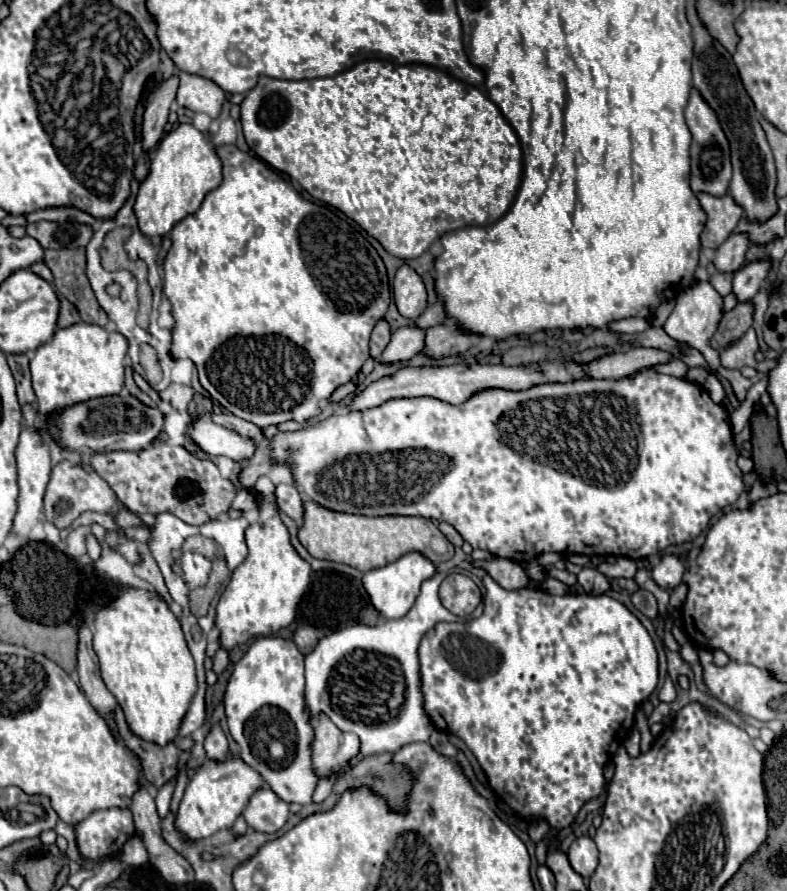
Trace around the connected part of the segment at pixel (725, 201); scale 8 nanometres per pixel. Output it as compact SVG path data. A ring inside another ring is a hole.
M697 193L697 199L707 215L705 229L701 233L701 247L717 249L735 229L743 211L727 193L725 197L709 197L709 193Z

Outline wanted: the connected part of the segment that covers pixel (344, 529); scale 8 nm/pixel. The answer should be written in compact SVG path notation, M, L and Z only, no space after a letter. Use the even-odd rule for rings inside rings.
M313 501L305 503L305 519L299 529L299 541L315 559L327 559L327 561L353 565L355 569L363 573L375 567L393 563L411 551L421 553L435 565L449 561L455 553L453 545L447 541L447 537L437 529L437 525L431 519L363 517L363 515L333 513L329 509L321 509L319 505L313 505Z

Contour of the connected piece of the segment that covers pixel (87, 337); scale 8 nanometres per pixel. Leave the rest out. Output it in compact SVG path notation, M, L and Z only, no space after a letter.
M75 323L57 329L53 339L43 343L31 357L31 377L39 413L47 415L93 397L117 395L125 381L123 359L127 355L127 345L121 333L109 333L93 323Z

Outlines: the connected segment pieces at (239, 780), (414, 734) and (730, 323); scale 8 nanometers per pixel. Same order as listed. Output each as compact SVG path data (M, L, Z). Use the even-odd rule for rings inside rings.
M229 755L225 761L207 759L201 765L201 769L197 769L189 779L189 785L185 789L183 801L175 817L175 825L189 839L207 839L221 829L229 829L235 823L235 819L243 813L251 795L263 787L263 777L241 757Z
M435 573L433 577L429 577L427 581L423 581L421 593L419 593L419 597L417 597L413 609L411 609L405 617L401 617L401 619L397 619L397 621L379 623L379 625L373 625L373 627L367 627L367 625L359 623L345 627L341 629L341 631L333 633L333 635L323 637L323 639L317 643L317 647L315 647L309 655L305 656L305 701L312 713L323 711L323 713L327 713L327 715L331 717L331 721L333 721L341 731L353 731L353 733L359 735L359 739L361 739L361 757L357 757L357 761L363 759L363 757L371 757L371 755L375 755L375 753L399 751L403 745L407 745L407 743L411 743L411 741L425 741L425 743L429 741L429 735L431 735L431 731L433 731L433 723L429 721L429 717L425 717L425 711L421 709L421 681L419 681L419 673L417 673L417 645L419 645L421 637L429 631L429 627L433 627L435 623L439 623L439 621L461 621L461 617L455 617L453 613L449 613L449 611L441 605L439 595L437 595L437 589L439 589L439 583L441 583L441 581L443 581L443 573Z
M745 303L745 305L735 305L735 309L727 311L719 323L719 329L715 331L715 335L711 337L711 347L715 351L721 351L725 347L731 345L731 341L737 341L745 335L745 331L751 327L753 321L753 305Z

